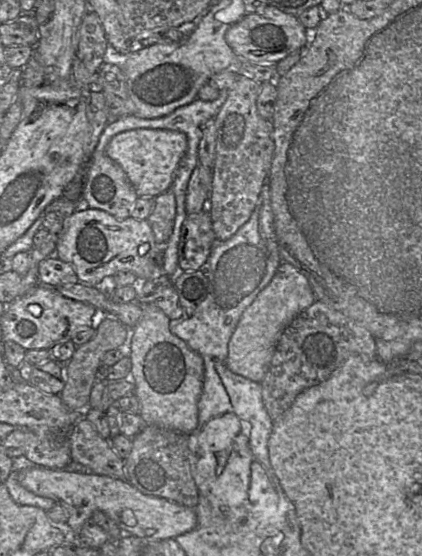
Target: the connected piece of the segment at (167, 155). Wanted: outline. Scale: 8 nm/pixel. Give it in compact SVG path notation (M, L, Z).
M137 128L114 135L105 148L105 154L125 171L138 196L157 196L173 183L175 172L187 150L187 136L168 129Z

